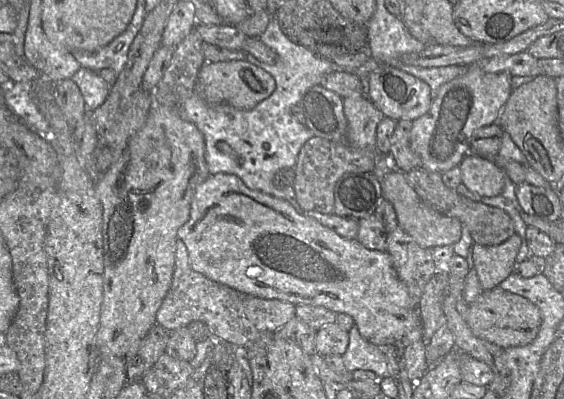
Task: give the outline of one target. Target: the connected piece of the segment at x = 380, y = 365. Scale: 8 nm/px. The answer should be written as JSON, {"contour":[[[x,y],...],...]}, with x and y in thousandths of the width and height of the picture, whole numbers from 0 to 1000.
{"contour":[[[628,812],[617,830],[619,862],[606,900],[613,927],[656,927],[670,950],[691,947],[686,897],[681,875],[645,850]]]}

